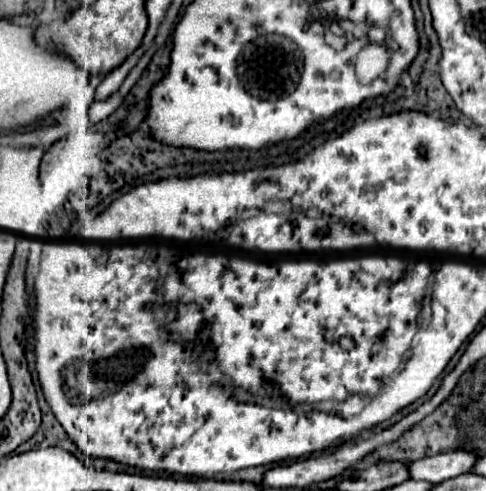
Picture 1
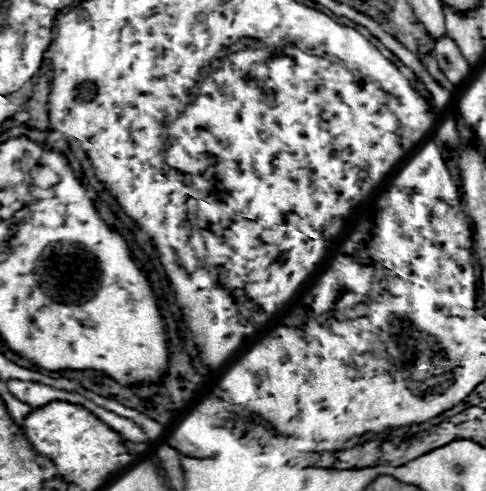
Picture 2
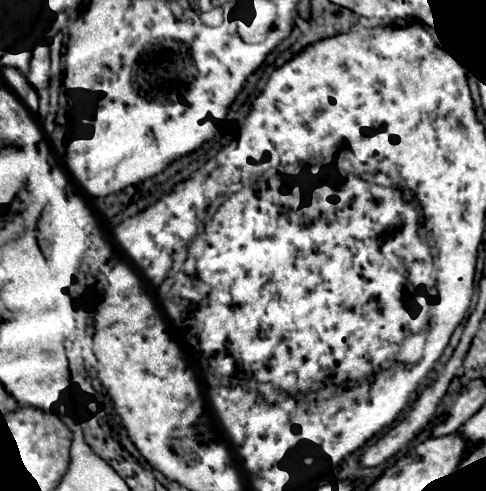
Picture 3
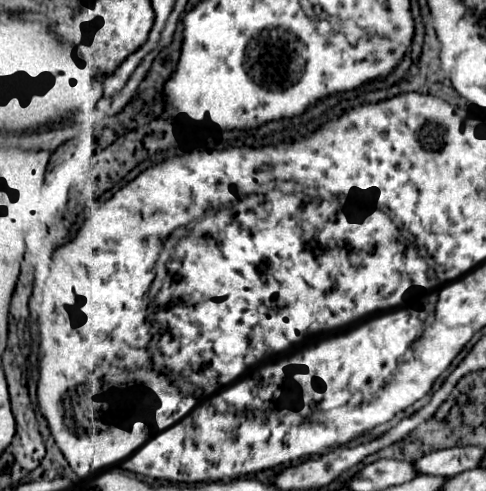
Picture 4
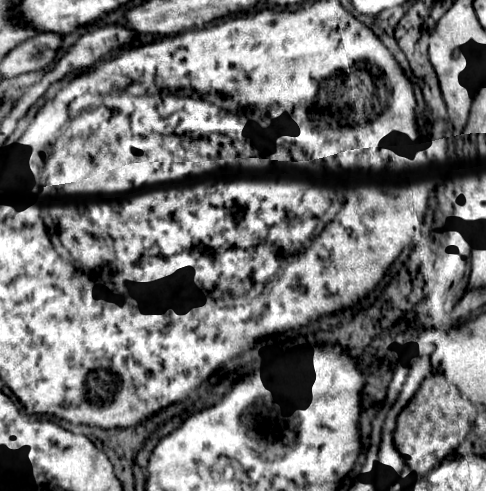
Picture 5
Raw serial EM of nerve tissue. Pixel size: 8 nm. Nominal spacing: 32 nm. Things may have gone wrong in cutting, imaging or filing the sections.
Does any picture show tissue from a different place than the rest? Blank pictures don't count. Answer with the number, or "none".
none

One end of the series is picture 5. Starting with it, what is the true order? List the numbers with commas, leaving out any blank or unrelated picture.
5, 4, 2, 1, 3

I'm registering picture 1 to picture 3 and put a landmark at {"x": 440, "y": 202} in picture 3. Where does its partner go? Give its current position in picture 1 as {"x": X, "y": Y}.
{"x": 450, "y": 276}

